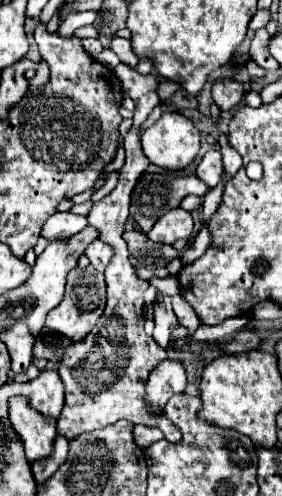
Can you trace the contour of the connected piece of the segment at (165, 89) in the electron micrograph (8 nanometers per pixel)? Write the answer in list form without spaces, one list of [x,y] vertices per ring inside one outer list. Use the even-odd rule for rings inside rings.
[[[160,82],[157,87],[157,93],[161,100],[167,100],[179,89],[181,89],[181,85],[179,85],[179,83]]]

